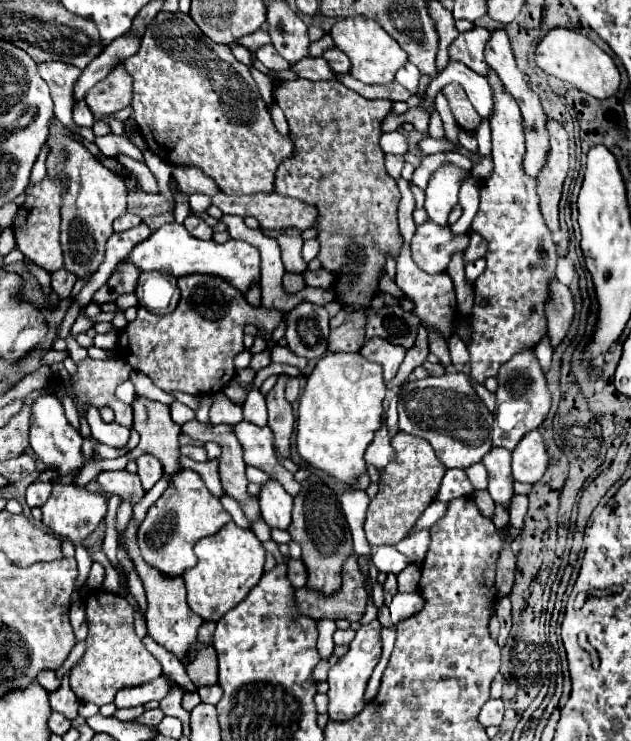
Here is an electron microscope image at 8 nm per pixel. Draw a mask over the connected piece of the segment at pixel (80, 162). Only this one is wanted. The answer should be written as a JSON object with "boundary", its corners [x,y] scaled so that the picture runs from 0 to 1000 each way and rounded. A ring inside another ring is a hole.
{"boundary":[[[87,163],[78,177],[81,206],[74,212],[74,233],[100,228],[106,239],[106,255],[100,263],[100,293],[97,293],[97,336],[103,363],[119,368],[122,377],[135,377],[154,366],[166,347],[166,328],[179,317],[179,298],[201,285],[201,255],[198,244],[163,225],[125,190],[116,177]]]}

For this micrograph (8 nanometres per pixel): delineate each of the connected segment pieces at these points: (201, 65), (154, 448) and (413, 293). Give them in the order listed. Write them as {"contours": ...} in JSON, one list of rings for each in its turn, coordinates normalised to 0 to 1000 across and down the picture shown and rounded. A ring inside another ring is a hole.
{"contours":[[[[249,18],[233,34],[227,66],[195,82],[211,107],[211,161],[236,198],[268,223],[315,225],[360,263],[404,263],[436,258],[436,233],[442,220],[468,209],[458,182],[442,182],[429,152],[410,128],[391,88],[379,85],[366,63],[344,61],[319,45],[312,31],[293,18]]],[[[217,536],[214,544],[211,544],[211,557],[214,557],[214,571],[211,571],[211,579],[223,587],[223,595],[220,601],[195,617],[195,628],[201,622],[214,622],[220,619],[223,614],[242,614],[255,622],[258,628],[258,638],[265,644],[265,649],[271,652],[274,641],[284,638],[290,630],[287,630],[287,611],[284,611],[284,598],[281,598],[281,590],[287,584],[287,576],[281,571],[271,568],[271,560],[268,560],[268,549],[265,547],[255,547],[249,541],[239,541],[239,538],[230,538],[230,536]]],[[[639,328],[635,339],[629,344],[629,371],[626,371],[626,382],[632,385],[632,390],[658,409],[658,425],[667,430],[670,439],[686,439],[693,441],[705,455],[715,449],[715,436],[724,428],[724,406],[721,406],[721,393],[718,393],[718,379],[708,368],[693,368],[693,371],[680,371],[674,366],[667,366],[664,360],[658,360],[651,341],[648,341],[648,331]]]]}

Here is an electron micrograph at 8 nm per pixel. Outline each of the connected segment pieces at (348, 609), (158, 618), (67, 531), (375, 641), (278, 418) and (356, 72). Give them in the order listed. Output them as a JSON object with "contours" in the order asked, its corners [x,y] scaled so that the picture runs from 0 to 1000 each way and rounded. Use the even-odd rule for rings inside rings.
{"contours":[[[[563,746],[544,762],[544,789],[528,803],[512,803],[493,792],[471,795],[474,825],[496,835],[572,838],[582,819],[582,779]]],[[[208,703],[201,722],[192,727],[192,735],[198,738],[201,749],[211,754],[211,760],[220,771],[220,779],[230,789],[230,798],[233,798],[233,814],[236,814],[236,822],[230,830],[233,852],[252,870],[265,873],[287,895],[300,895],[303,873],[312,865],[312,852],[322,843],[322,835],[312,827],[303,827],[303,822],[296,816],[296,795],[293,795],[293,787],[287,779],[277,779],[277,784],[265,784],[265,779],[252,779],[252,773],[246,773],[246,768],[239,768],[239,762],[233,762],[227,757],[227,752],[220,752],[220,738],[214,735],[214,719],[217,719],[217,711]]],[[[94,646],[84,649],[81,671],[68,682],[68,709],[78,711],[87,722],[116,730],[119,741],[128,741],[128,733],[154,714],[154,709],[166,700],[166,695],[170,695],[170,671],[166,668],[154,663],[141,663],[135,657],[122,657],[116,652],[103,655]]],[[[597,835],[582,843],[572,843],[563,862],[556,865],[553,881],[544,884],[537,889],[537,895],[521,903],[521,914],[518,914],[518,922],[521,922],[521,933],[518,933],[518,938],[521,938],[521,957],[518,957],[521,973],[534,973],[534,976],[553,973],[575,960],[575,954],[578,954],[575,935],[578,935],[582,919],[585,919],[594,897],[601,895],[601,884],[604,884],[604,857],[601,854],[604,854],[604,843]]],[[[442,506],[436,522],[423,530],[423,552],[426,552],[426,576],[433,582],[436,609],[448,619],[461,619],[461,587],[468,576],[468,563],[461,547],[452,541],[448,520],[455,517],[455,506]]],[[[559,23],[559,26],[534,28],[525,39],[525,50],[534,66],[550,72],[550,77],[556,80],[556,88],[559,88],[556,101],[575,112],[585,112],[585,115],[616,112],[623,109],[629,93],[645,85],[645,72],[632,63],[632,58],[604,34],[597,34],[594,28],[582,23]]]]}

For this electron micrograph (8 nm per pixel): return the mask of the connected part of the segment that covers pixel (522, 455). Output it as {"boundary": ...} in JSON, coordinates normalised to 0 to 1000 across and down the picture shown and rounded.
{"boundary":[[[854,582],[835,584],[813,611],[813,646],[823,652],[851,652],[870,628],[870,611]]]}

